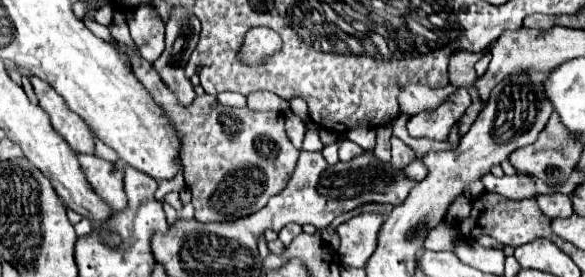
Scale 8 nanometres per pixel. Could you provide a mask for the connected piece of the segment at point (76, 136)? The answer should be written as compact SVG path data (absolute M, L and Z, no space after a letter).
M31 76L31 84L39 98L39 106L51 116L53 128L69 142L69 146L75 152L93 154L95 140L89 128L81 124L81 116L77 116L75 112L69 112L69 106L65 104L65 100L61 100L61 96L57 96L57 92L53 92L53 88L49 88L49 84L45 84L43 80L37 80L35 76Z

